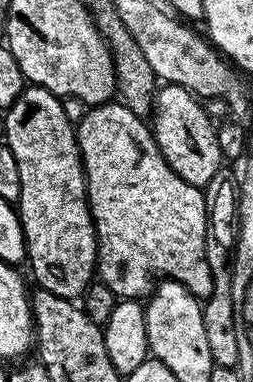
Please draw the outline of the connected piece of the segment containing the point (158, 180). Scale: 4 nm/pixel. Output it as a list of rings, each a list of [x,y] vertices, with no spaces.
[[[111,101],[91,106],[85,117],[76,124],[79,153],[83,172],[86,175],[87,201],[90,205],[91,217],[94,219],[95,233],[98,239],[97,278],[104,285],[108,285],[108,289],[112,289],[112,293],[118,296],[119,300],[141,300],[153,292],[159,281],[175,279],[180,285],[187,287],[199,301],[205,301],[212,293],[212,269],[210,268],[210,255],[208,250],[206,251],[206,243],[208,247],[208,216],[203,188],[193,187],[191,183],[181,179],[170,168],[168,161],[164,161],[164,157],[160,153],[151,124],[147,120],[145,123],[144,120],[142,115],[132,113],[132,109],[128,109],[120,101]]]

